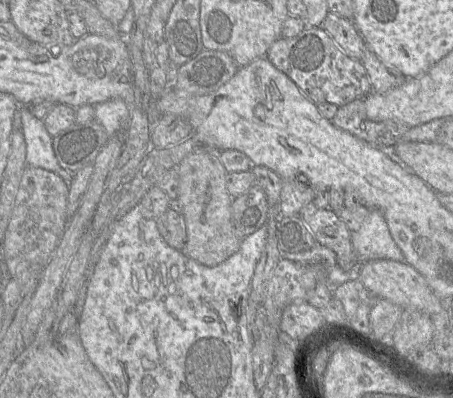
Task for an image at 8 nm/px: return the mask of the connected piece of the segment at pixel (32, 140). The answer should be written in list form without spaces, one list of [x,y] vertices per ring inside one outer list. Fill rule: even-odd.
[[[21,106],[22,132],[26,142],[26,163],[29,167],[38,167],[60,176],[67,184],[74,173],[62,168],[55,156],[52,137],[44,121],[36,118],[27,106]]]

